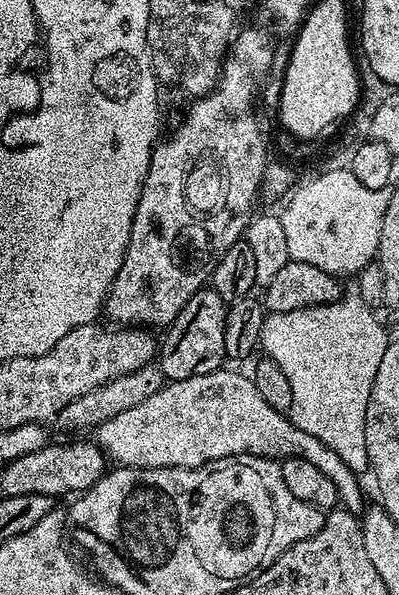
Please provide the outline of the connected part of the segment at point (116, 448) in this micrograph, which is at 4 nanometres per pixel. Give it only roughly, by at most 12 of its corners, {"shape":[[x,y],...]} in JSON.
{"shape":[[221,368],[96,427],[113,463],[304,458],[359,513],[357,471]]}

